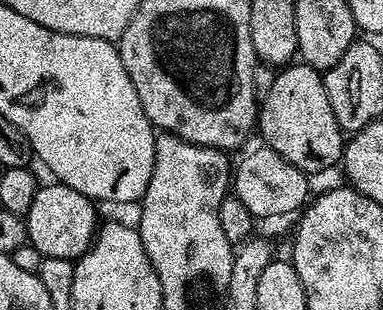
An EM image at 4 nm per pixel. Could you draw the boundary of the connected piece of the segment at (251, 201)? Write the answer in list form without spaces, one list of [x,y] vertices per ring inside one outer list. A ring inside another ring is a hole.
[[[258,146],[254,152],[249,152],[241,161],[236,161],[235,171],[231,176],[231,192],[251,210],[255,218],[261,216],[285,216],[305,204],[309,196],[310,177],[300,172],[287,158],[275,154],[275,150]]]

